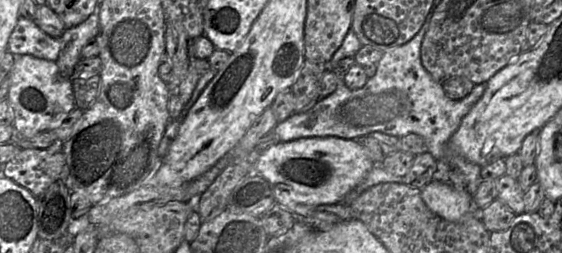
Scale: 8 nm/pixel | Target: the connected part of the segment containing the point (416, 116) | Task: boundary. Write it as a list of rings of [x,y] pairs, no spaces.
[[[424,23],[419,32],[406,44],[385,51],[377,64],[376,74],[372,78],[369,78],[362,88],[356,90],[349,89],[344,82],[344,76],[337,73],[337,88],[332,94],[321,98],[316,105],[307,112],[294,113],[283,122],[277,123],[273,132],[278,136],[279,141],[289,142],[299,138],[326,136],[357,140],[373,132],[381,132],[401,138],[410,133],[414,133],[420,135],[425,140],[428,152],[431,153],[437,161],[444,161],[450,169],[458,169],[465,175],[469,192],[474,195],[476,186],[481,181],[484,181],[481,180],[480,176],[482,167],[466,160],[459,154],[451,153],[449,141],[459,128],[462,119],[484,94],[487,83],[474,85],[473,90],[461,100],[450,99],[446,95],[443,85],[429,74],[421,60],[421,45],[429,29],[429,25],[430,23]]]

